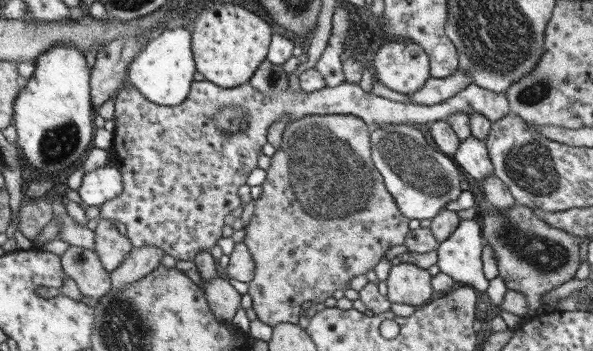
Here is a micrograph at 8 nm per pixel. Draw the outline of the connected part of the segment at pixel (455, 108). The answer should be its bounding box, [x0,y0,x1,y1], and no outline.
[98,81,509,261]

